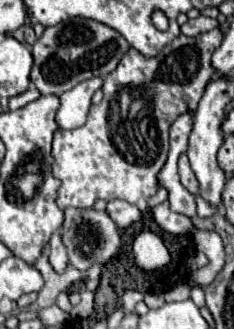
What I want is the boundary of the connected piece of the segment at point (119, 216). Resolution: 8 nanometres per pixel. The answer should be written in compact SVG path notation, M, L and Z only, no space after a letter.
M112 200L106 204L106 212L108 216L112 216L112 220L116 222L118 228L128 228L130 224L138 222L142 212L138 206L128 204L126 200Z

